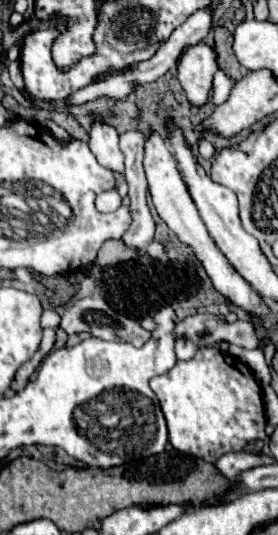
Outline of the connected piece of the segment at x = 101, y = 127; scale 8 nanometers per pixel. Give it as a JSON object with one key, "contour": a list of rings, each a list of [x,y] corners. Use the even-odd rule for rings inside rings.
{"contour":[[[96,118],[90,126],[88,146],[102,166],[106,166],[114,172],[124,170],[124,156],[118,146],[118,130],[112,124]]]}

